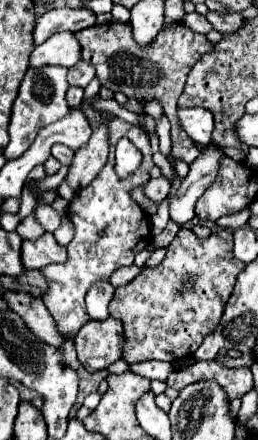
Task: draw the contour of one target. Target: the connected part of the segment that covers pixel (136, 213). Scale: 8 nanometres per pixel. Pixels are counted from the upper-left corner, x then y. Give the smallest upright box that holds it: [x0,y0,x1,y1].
[41,118,153,340]

